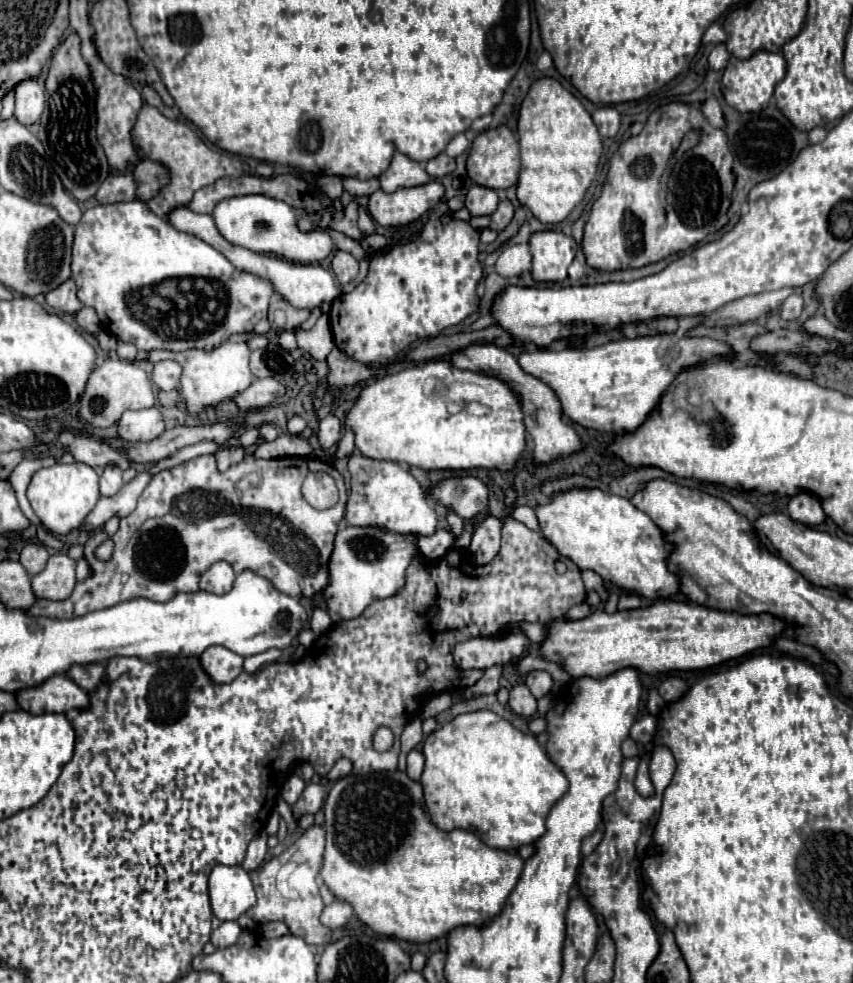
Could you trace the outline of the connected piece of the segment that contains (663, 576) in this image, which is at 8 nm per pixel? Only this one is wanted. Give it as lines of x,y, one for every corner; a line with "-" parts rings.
573,487
537,505
535,515
545,539
581,571
591,569
605,581
647,599
667,599
679,591
677,575
669,573
665,565
671,547
663,541
661,529
649,515
633,507
629,499
601,489

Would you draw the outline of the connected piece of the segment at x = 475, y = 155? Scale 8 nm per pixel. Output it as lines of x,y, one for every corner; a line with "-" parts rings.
499,125
495,129
487,129
481,131
469,151
469,159
467,159
467,175
473,183
489,187
489,189
507,189
511,185
517,183
519,177
519,143
513,135
513,131
505,125

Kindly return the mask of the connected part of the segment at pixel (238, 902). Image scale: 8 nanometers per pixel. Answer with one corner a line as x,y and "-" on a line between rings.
217,865
209,875
209,897
213,915
221,921
237,921
257,903
251,877
241,865

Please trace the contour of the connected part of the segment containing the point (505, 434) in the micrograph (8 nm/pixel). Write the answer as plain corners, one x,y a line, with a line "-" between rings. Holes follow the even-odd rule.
429,361
405,367
399,373
389,373
371,381
361,389
357,403
345,417
345,425
355,433
355,447
361,455
379,461
401,461
411,467
433,471
511,469
525,449
525,425
519,397
499,379
457,369
449,361
-
475,401
489,407
489,413
471,415
467,405

